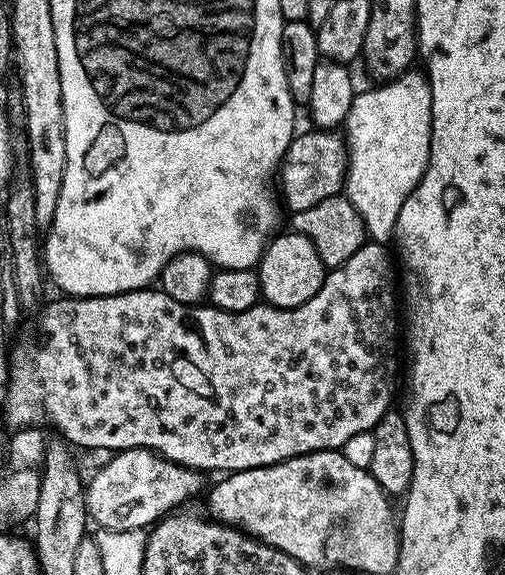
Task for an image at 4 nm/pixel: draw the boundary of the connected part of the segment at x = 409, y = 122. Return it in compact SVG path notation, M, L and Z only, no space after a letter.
M410 68L384 84L377 84L374 90L365 90L362 94L360 91L353 95L353 103L343 123L349 151L343 194L351 200L355 212L359 212L366 235L374 242L385 244L388 238L390 241L394 237L399 208L403 208L403 200L411 196L411 192L421 183L425 169L429 167L432 111L431 84L428 77L417 68Z

